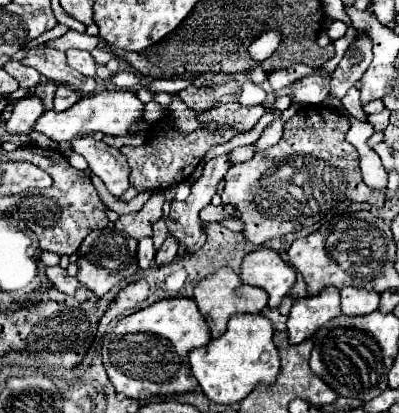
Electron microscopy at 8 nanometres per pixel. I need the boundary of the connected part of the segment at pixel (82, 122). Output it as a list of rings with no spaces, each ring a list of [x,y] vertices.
[[[116,89],[116,91],[102,91],[90,97],[82,97],[76,105],[72,105],[62,113],[48,111],[36,121],[34,129],[44,133],[56,143],[70,141],[78,135],[92,135],[96,131],[104,135],[132,135],[136,133],[134,127],[142,123],[142,115],[144,115],[144,103],[138,99],[138,95],[134,91]]]

